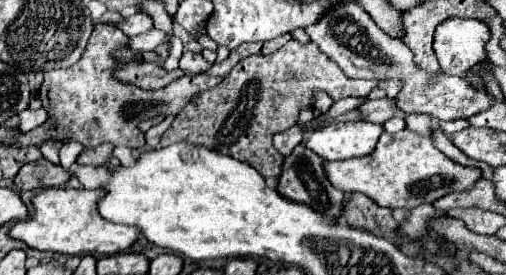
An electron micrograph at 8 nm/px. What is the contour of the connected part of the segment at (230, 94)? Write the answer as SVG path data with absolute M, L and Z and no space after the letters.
M291 39L287 45L283 45L279 51L271 55L249 55L247 59L239 61L233 71L213 89L201 93L197 101L189 103L175 119L173 125L163 133L159 147L167 147L177 141L193 143L193 145L203 145L207 149L213 149L217 153L235 157L239 161L245 161L253 165L263 177L277 177L281 169L283 155L273 147L271 139L275 133L289 129L291 125L297 123L299 111L301 109L313 109L315 107L315 91L325 91L333 101L339 101L343 97L367 97L367 93L375 87L383 89L387 97L395 97L403 89L401 79L385 79L385 81L373 81L373 79L349 79L335 61L331 61L323 51L317 49L313 41L309 43L299 43Z

